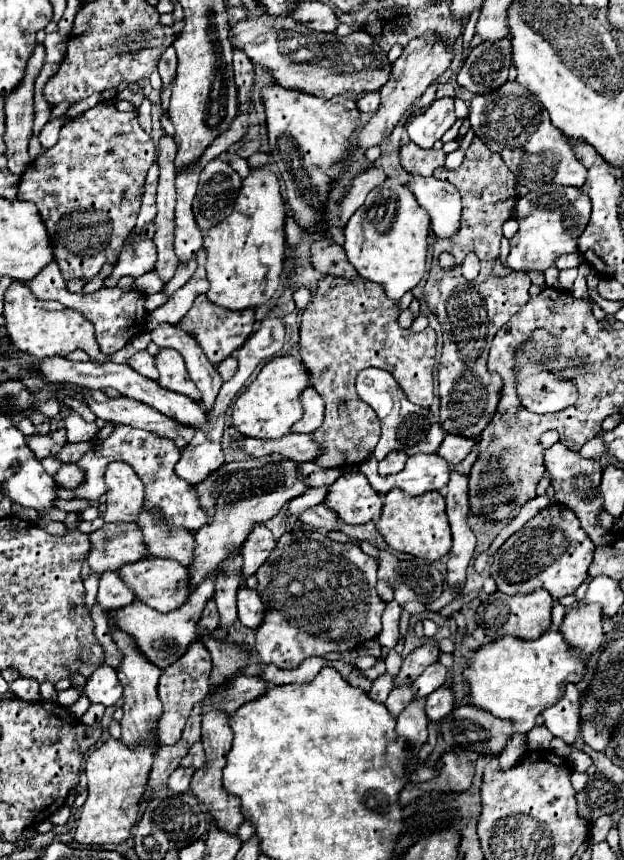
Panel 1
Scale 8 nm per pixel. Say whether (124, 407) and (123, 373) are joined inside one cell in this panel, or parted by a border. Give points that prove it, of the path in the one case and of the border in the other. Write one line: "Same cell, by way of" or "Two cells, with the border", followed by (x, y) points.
Two cells, with the border (123, 396), (128, 396), (133, 400), (147, 404), (147, 406), (151, 406), (157, 412), (172, 418), (175, 422), (197, 430)

